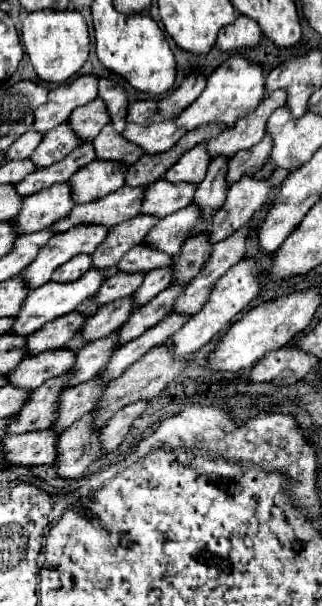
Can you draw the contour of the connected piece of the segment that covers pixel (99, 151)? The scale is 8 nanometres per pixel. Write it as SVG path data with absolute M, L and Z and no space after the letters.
M107 124L93 140L95 148L95 160L109 160L131 166L141 158L141 150L133 148L127 140L121 140L121 134L113 132L113 126Z

